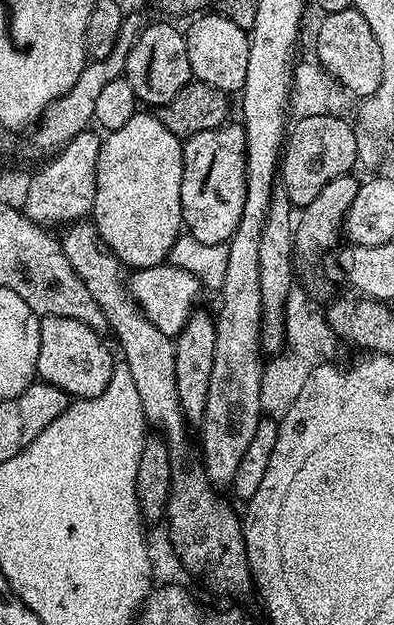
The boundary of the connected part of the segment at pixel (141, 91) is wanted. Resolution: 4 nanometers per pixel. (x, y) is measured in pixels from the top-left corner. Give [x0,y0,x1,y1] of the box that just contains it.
[123,22,193,108]

